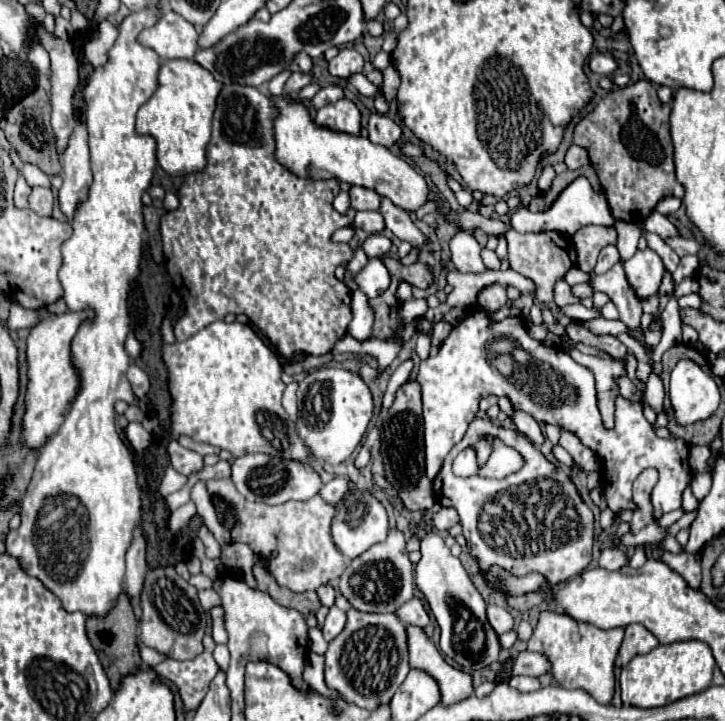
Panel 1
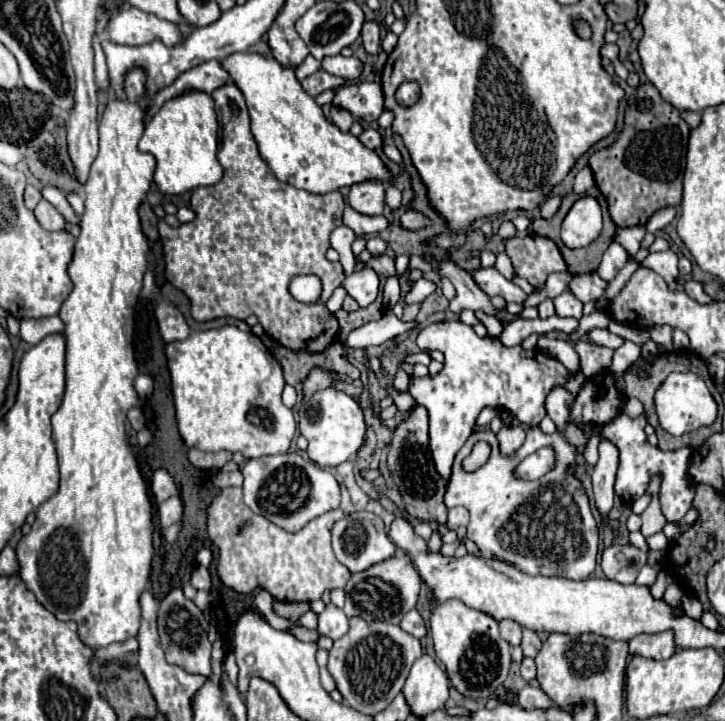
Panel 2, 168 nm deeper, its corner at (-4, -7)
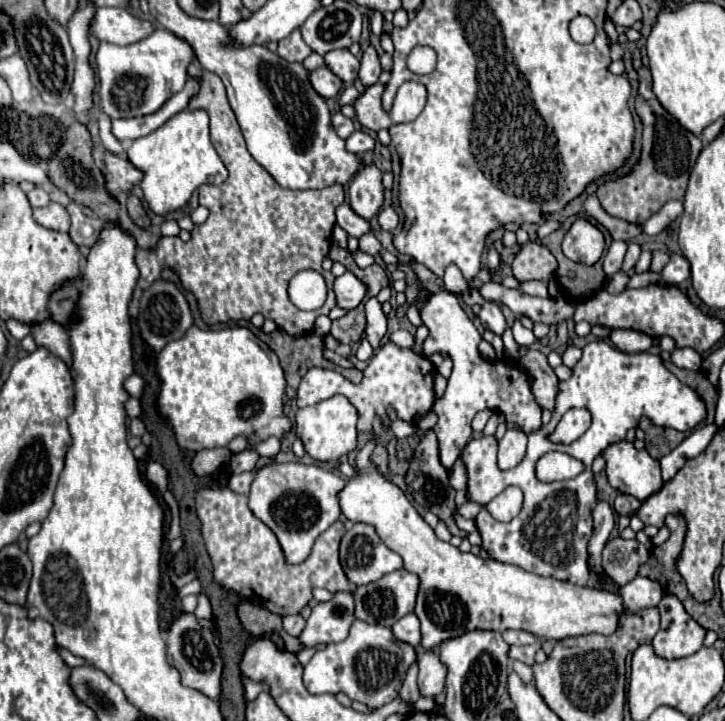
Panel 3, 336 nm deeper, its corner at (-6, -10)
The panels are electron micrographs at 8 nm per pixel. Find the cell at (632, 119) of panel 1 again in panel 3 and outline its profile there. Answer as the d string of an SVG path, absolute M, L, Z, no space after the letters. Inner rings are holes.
M641 66L637 74L639 74L639 94L635 98L635 110L643 122L641 160L629 176L601 184L597 196L601 200L601 206L607 210L607 214L641 226L647 218L659 212L665 202L681 200L685 196L691 168L695 166L695 160L703 144L701 138L695 138L689 130L683 130L683 126L679 126L679 122L675 122L675 118L671 118L671 114L663 110L663 106L659 104L659 100L651 90L649 68Z

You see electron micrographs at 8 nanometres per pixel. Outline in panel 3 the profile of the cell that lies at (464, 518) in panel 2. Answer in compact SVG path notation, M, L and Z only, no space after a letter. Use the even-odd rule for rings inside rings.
M467 500L463 506L459 506L459 508L457 508L457 512L459 512L461 516L465 516L465 518L471 518L471 520L475 520L475 516L481 512L481 504Z

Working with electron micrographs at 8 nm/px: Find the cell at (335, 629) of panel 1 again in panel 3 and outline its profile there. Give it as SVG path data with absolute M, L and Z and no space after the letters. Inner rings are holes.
M335 592L331 600L313 606L313 612L299 636L303 648L343 642L355 620L353 592Z

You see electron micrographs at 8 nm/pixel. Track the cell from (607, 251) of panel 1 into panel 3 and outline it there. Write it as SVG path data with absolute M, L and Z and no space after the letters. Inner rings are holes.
M615 240L615 242L607 248L607 252L605 252L605 256L603 256L603 270L605 270L607 276L619 272L625 252L627 252L627 244L621 242L621 240Z

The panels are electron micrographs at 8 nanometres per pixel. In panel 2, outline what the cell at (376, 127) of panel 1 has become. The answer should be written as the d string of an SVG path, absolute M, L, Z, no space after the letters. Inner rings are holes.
M367 127L367 129L359 135L359 141L361 141L365 147L369 147L369 149L379 149L379 147L383 147L381 133L379 133L377 129L373 129L373 127Z

